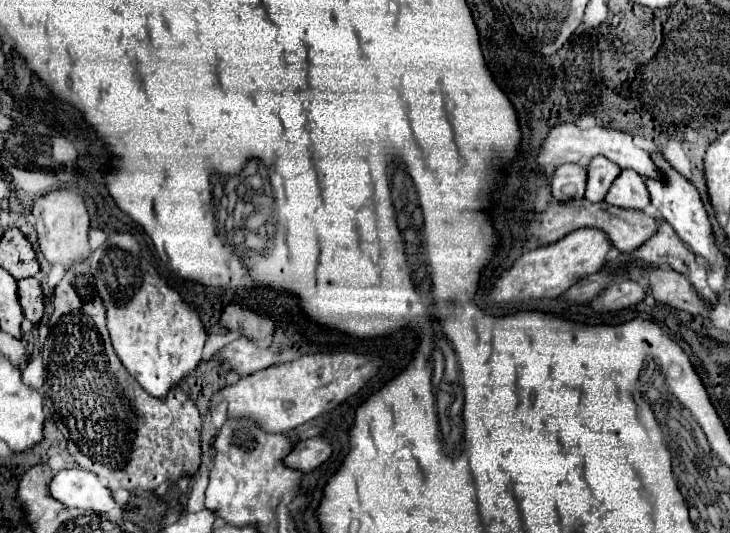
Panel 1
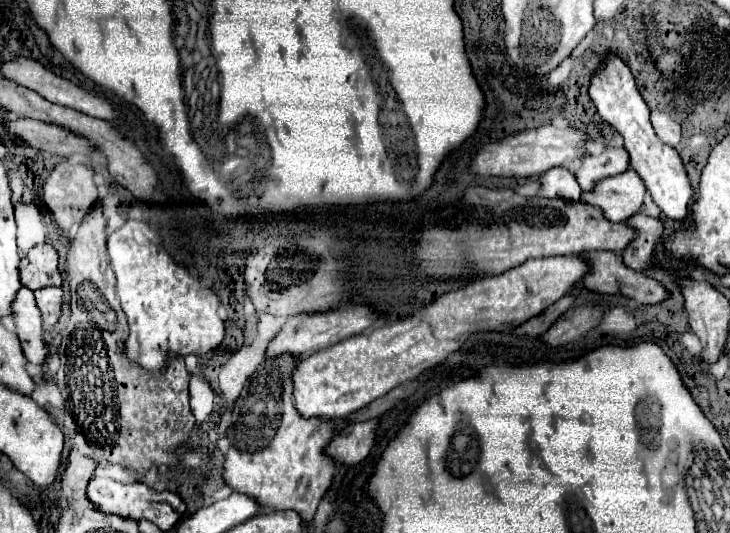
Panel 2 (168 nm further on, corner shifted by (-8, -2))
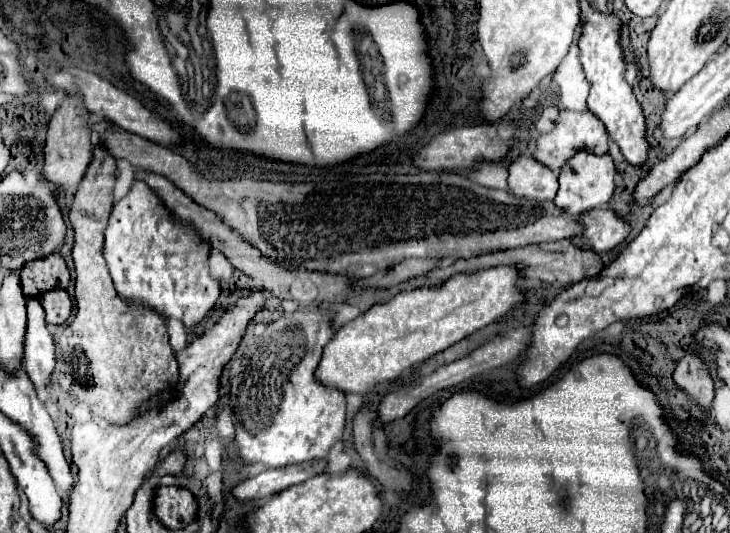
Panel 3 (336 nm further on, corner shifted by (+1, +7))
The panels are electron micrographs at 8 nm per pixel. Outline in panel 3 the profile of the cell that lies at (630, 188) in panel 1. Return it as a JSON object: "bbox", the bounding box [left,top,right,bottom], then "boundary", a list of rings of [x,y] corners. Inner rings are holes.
{"bbox":[555,151,617,217],"boundary":[[[579,151],[575,157],[571,157],[561,173],[559,173],[559,191],[555,197],[555,205],[567,209],[569,215],[579,217],[595,207],[603,207],[611,201],[613,191],[615,191],[615,175],[617,175],[617,167],[611,159],[611,155],[591,155],[587,151]]]}

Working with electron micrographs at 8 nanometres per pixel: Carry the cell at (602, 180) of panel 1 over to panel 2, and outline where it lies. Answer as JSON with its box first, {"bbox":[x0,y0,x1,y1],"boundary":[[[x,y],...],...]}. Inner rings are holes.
{"bbox":[574,146,630,190],"boundary":[[[606,146],[600,156],[586,154],[582,158],[580,168],[574,170],[574,176],[580,182],[582,190],[592,190],[592,186],[600,178],[608,178],[612,174],[620,174],[620,172],[628,170],[628,166],[630,166],[628,160],[630,158],[628,158],[628,152],[624,148]]]}

